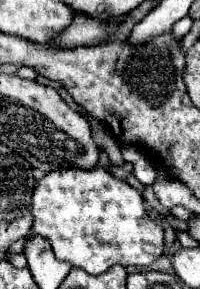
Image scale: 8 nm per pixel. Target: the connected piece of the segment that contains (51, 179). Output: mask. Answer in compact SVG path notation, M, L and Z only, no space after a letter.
M96 167L90 171L80 169L56 169L50 171L42 181L38 181L34 195L32 195L32 215L34 225L32 233L44 235L56 253L58 259L70 261L72 267L86 269L88 273L104 273L112 265L124 267L144 267L156 261L162 255L164 247L164 229L162 225L154 223L144 207L142 195L132 189L126 181L112 177L104 167Z

